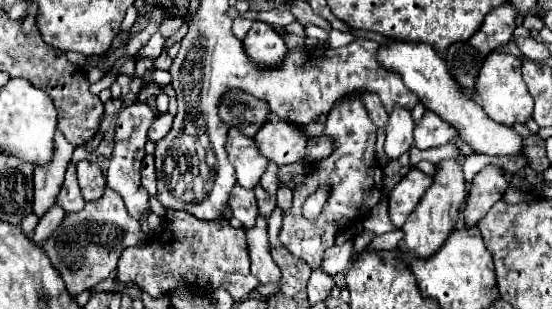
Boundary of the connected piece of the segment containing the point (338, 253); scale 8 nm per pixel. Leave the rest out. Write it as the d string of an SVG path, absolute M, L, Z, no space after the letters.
M344 243L344 245L334 245L328 251L324 251L324 259L320 263L320 271L328 273L328 275L336 275L342 273L348 265L348 259L352 257L352 243Z

